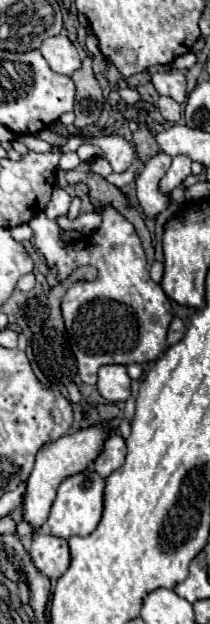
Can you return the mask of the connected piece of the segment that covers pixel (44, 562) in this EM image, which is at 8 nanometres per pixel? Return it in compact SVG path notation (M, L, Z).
M49 533L33 535L33 545L29 553L37 569L41 569L41 573L45 573L53 583L69 569L71 563L69 543Z

